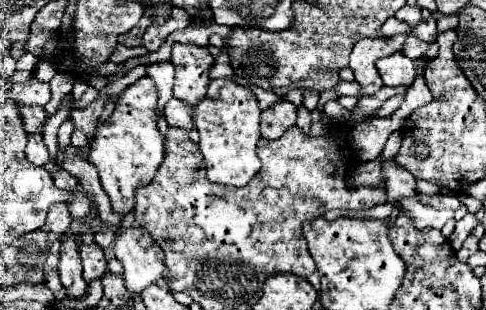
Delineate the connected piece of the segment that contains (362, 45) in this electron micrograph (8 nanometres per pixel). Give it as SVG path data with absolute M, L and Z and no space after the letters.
M405 34L393 36L391 40L359 40L351 52L351 60L349 60L349 68L355 74L355 82L361 86L361 94L363 96L373 96L381 86L381 76L375 68L375 60L389 56L397 50L401 50L403 42L405 42Z

